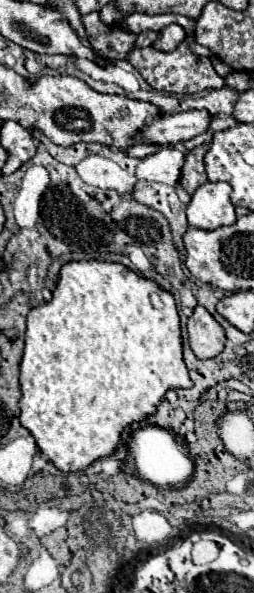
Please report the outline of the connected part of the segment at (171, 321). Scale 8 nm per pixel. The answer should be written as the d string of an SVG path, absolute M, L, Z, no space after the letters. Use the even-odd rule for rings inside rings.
M72 260L66 262L60 270L56 288L52 292L52 300L36 306L28 312L28 328L26 328L26 348L20 362L20 388L22 388L22 400L20 400L20 424L30 430L30 434L36 438L36 444L42 454L48 456L50 462L56 464L62 472L78 472L90 466L94 460L110 456L118 442L120 432L132 424L142 420L144 416L150 416L156 412L156 406L164 398L164 394L170 388L190 388L192 380L188 376L188 368L182 358L182 334L180 334L180 314L174 302L172 292L164 290L156 284L156 280L136 274L134 270L126 268L124 264L114 262L100 262L100 260Z

